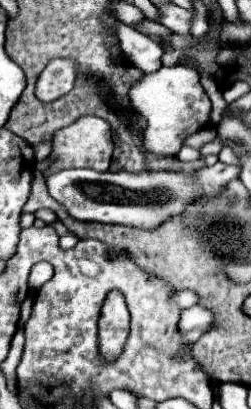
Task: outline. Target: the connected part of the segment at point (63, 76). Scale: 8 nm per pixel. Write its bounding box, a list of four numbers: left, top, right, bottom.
[35,60,75,102]

